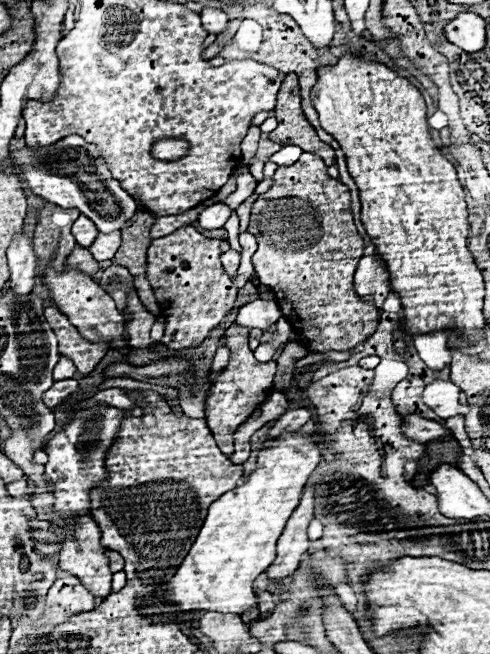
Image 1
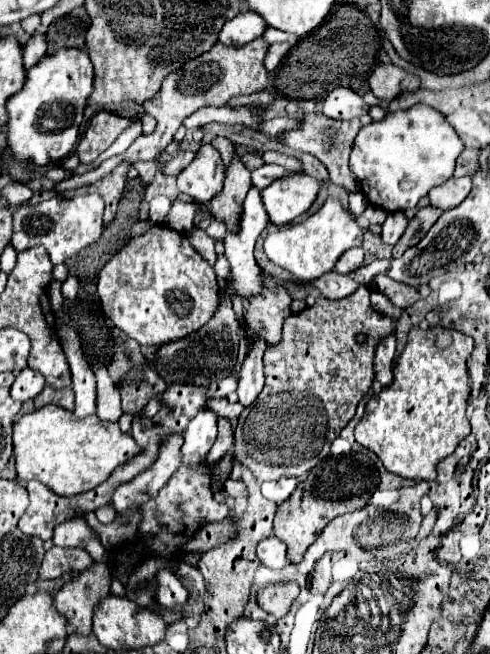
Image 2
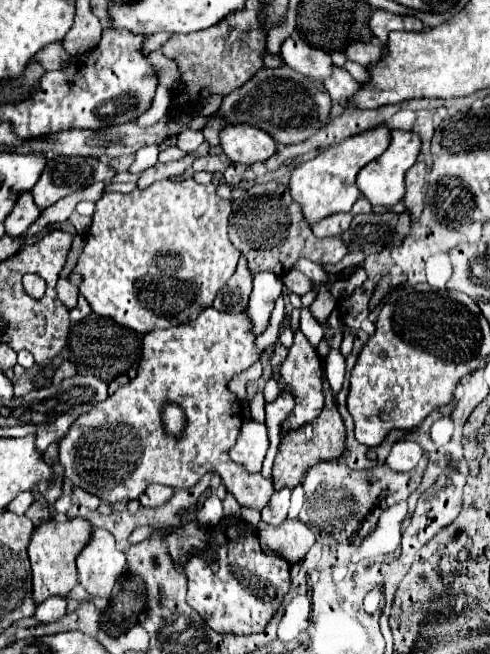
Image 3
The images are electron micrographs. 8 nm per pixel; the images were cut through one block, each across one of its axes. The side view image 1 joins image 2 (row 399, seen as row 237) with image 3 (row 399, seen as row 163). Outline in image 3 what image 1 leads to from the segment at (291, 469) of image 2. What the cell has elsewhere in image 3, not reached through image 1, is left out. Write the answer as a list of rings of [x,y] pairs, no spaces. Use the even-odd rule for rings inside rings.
[[[296,330],[296,334],[294,334],[294,344],[292,344],[292,348],[290,348],[290,352],[288,352],[288,358],[284,360],[284,364],[282,364],[282,368],[280,368],[282,380],[292,386],[294,396],[296,396],[296,406],[294,406],[290,418],[284,420],[284,424],[282,424],[282,430],[284,430],[284,432],[290,430],[290,428],[298,428],[298,426],[302,426],[302,424],[314,420],[314,418],[322,412],[324,396],[322,396],[322,388],[320,388],[320,384],[322,384],[322,370],[320,370],[320,368],[322,368],[320,356],[314,352],[314,348],[310,346],[310,342],[308,342],[306,336],[302,334],[302,330]]]

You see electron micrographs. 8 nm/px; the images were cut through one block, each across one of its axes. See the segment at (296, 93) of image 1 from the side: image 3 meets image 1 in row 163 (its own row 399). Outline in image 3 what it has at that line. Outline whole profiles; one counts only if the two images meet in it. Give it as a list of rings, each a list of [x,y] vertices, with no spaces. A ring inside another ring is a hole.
[[[326,376],[322,378],[322,392],[326,396],[326,404],[324,404],[324,410],[320,412],[320,416],[316,418],[316,422],[304,424],[296,430],[288,430],[280,442],[280,450],[278,450],[278,456],[274,460],[274,472],[272,472],[274,490],[286,488],[286,486],[294,488],[296,484],[302,482],[306,468],[314,466],[320,460],[336,460],[338,456],[344,454],[344,440],[346,440],[344,422],[342,422],[342,416],[338,412],[338,406],[336,406],[336,400],[332,396],[332,390],[330,390]]]

